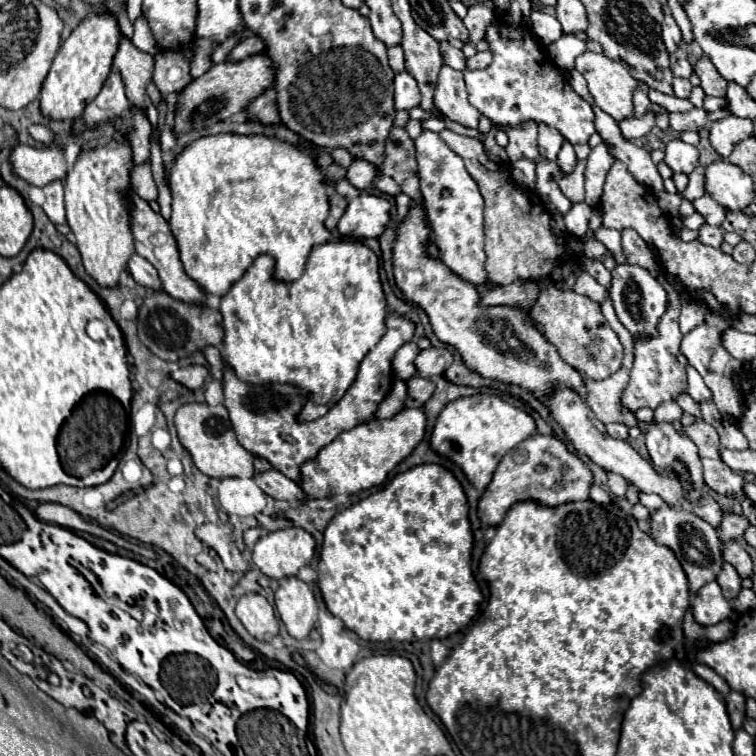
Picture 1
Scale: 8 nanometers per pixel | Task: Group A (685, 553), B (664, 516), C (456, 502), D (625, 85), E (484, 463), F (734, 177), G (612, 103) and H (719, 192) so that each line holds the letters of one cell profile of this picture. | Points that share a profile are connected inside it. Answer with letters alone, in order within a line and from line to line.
A B
C
D G
E
F H

